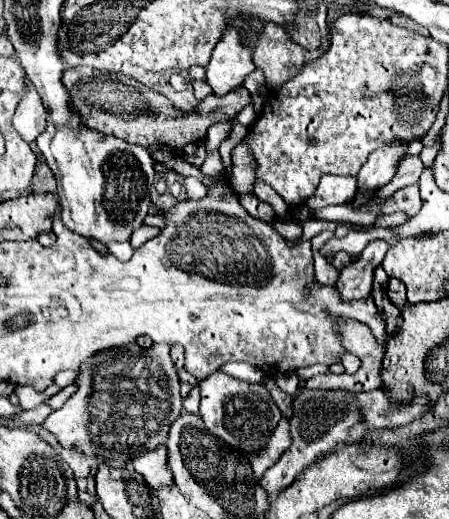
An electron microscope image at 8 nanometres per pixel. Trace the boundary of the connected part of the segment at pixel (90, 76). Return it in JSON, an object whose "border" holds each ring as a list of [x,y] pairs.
{"border":[[[74,67],[64,71],[62,83],[66,85],[66,91],[70,91],[72,109],[80,115],[84,127],[100,131],[102,135],[116,135],[126,143],[140,143],[146,149],[150,145],[168,145],[172,151],[182,151],[188,143],[202,141],[210,125],[230,121],[236,113],[252,103],[250,91],[246,87],[238,87],[236,91],[230,91],[218,99],[208,95],[198,103],[196,111],[190,111],[190,117],[186,117],[186,113],[176,109],[168,97],[132,77],[122,79],[120,75],[100,73],[88,67]]]}

